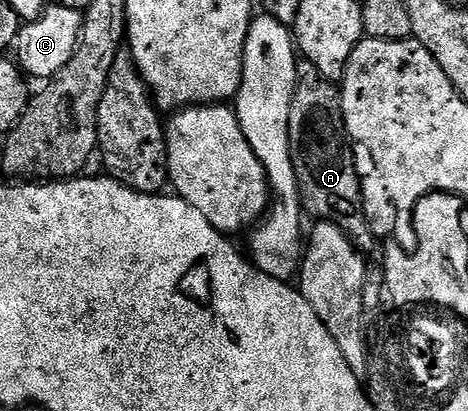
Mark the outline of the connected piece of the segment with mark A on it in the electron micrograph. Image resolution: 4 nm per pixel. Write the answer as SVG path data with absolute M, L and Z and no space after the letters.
M302 59L297 65L297 85L291 98L291 114L289 115L289 149L291 162L295 166L295 178L301 191L301 207L309 212L317 222L334 224L347 234L347 238L363 254L369 254L375 244L371 234L371 226L367 226L367 218L363 214L361 201L361 183L353 157L353 145L349 143L349 131L345 128L345 119L341 109L341 93L338 85L332 80L323 78L311 66L311 62Z

